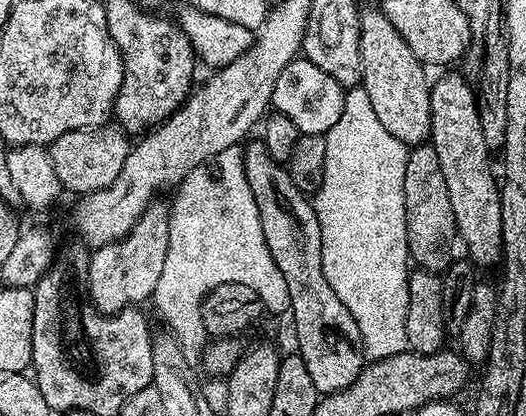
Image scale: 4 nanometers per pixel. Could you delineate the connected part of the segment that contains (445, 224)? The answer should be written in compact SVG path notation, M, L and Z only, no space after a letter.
M429 144L415 145L407 155L404 194L409 257L423 271L443 273L452 262L452 244L458 235L440 158Z

